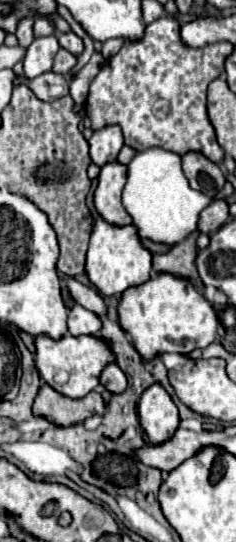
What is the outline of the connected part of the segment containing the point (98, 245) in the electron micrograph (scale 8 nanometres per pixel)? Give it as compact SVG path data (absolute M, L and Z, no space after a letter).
M97 218L93 226L93 234L89 240L87 250L87 262L85 262L85 274L93 282L93 286L99 290L101 296L121 296L127 288L141 286L151 278L151 254L141 246L139 234L135 226L109 226L103 218Z

